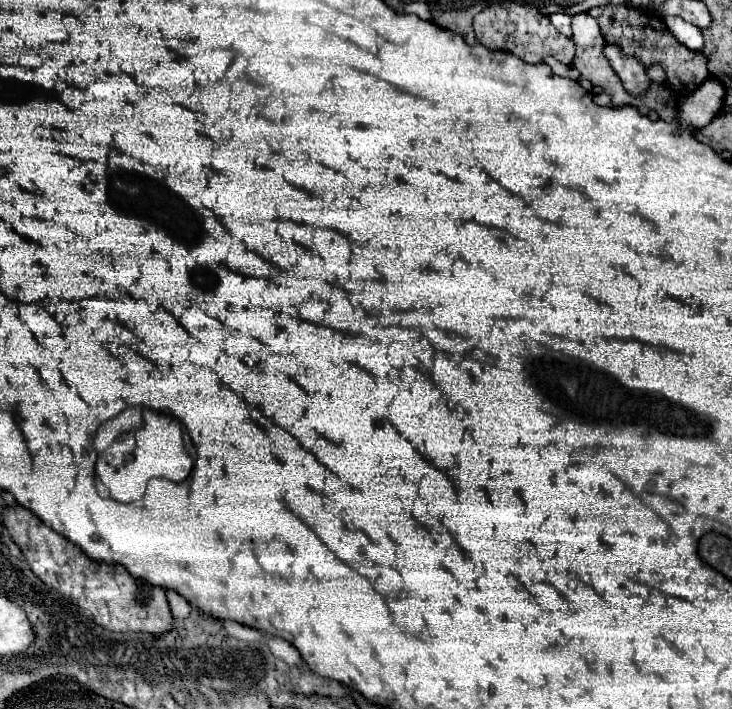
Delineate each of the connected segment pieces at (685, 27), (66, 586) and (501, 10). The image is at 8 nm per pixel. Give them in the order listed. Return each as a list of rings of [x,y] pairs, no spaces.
[[[666,16],[664,20],[678,42],[682,42],[690,50],[702,50],[704,40],[702,40],[702,30],[698,26],[682,20],[680,16]]]
[[[6,506],[2,522],[8,528],[12,540],[20,546],[32,572],[50,588],[58,590],[72,604],[92,616],[102,628],[112,632],[150,632],[164,634],[172,630],[174,618],[164,594],[164,588],[152,586],[134,578],[120,564],[106,564],[90,560],[80,546],[72,544],[62,534],[48,528],[36,514],[22,506]]]
[[[494,4],[480,12],[474,18],[474,32],[482,46],[490,50],[504,50],[510,52],[526,62],[536,62],[540,56],[554,56],[558,62],[570,66],[574,56],[574,42],[566,36],[562,36],[548,20],[548,16],[542,16],[536,8],[530,6],[518,6],[518,4]]]

